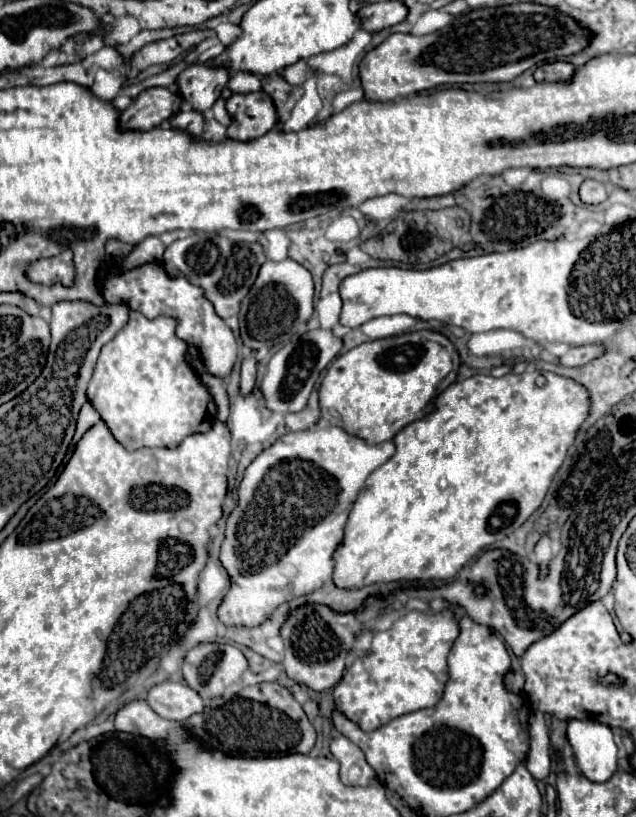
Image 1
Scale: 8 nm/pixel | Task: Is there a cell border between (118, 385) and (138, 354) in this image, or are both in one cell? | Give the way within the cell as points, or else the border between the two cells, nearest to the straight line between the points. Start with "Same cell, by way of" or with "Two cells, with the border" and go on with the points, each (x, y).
Same cell, by way of (131, 371)

